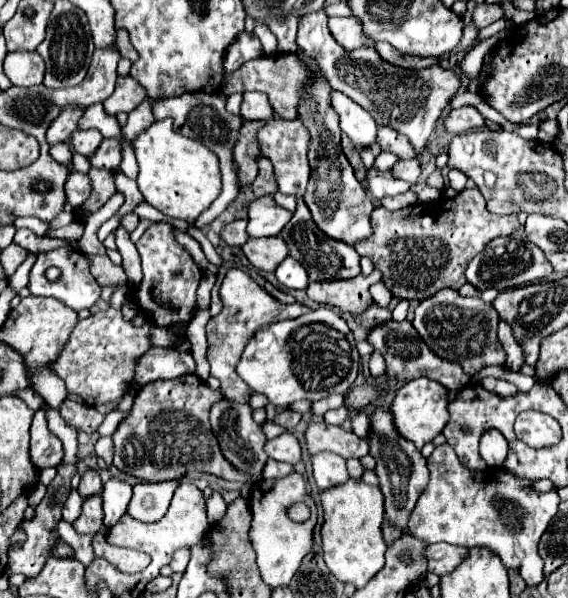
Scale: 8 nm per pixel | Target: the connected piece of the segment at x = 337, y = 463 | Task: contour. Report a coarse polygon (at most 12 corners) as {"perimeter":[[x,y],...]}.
{"perimeter":[[334,453],[312,457],[320,491],[350,479],[346,459]]}

